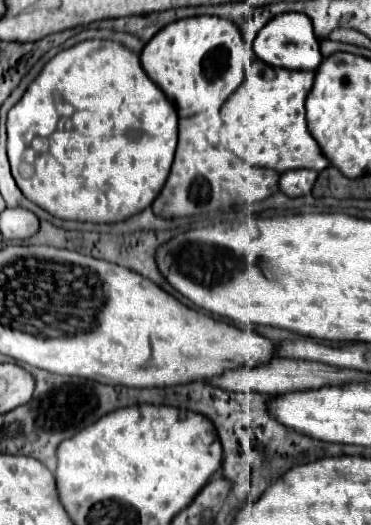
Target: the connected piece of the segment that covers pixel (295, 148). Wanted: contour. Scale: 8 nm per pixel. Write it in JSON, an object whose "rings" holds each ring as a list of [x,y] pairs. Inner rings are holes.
{"rings":[[[253,60],[245,68],[243,84],[231,94],[221,108],[223,128],[227,134],[227,148],[251,166],[271,168],[277,172],[311,168],[325,170],[329,160],[321,154],[317,142],[307,130],[305,98],[313,88],[315,72],[307,70],[277,70]]]}

